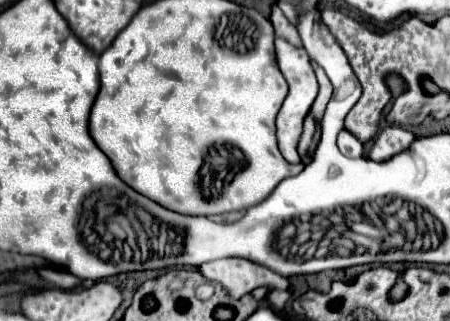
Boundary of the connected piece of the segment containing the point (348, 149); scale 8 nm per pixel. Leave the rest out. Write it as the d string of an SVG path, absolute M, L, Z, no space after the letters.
M341 130L339 132L337 146L349 158L361 158L363 156L363 144L351 132L347 132L347 130Z

